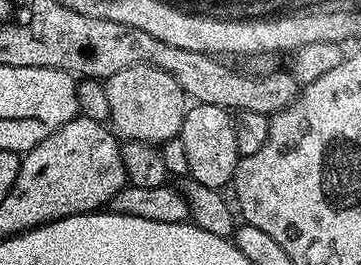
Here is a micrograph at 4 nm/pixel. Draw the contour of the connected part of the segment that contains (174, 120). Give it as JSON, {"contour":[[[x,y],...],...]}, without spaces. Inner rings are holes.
{"contour":[[[139,65],[115,72],[115,76],[104,79],[103,85],[107,92],[109,122],[118,139],[162,144],[180,135],[187,95],[175,76],[154,66]]]}

